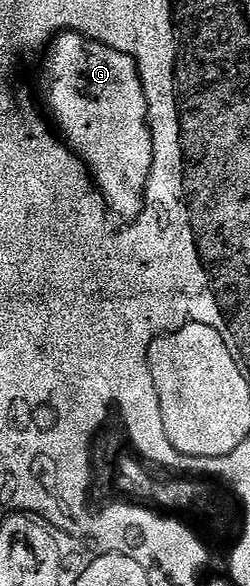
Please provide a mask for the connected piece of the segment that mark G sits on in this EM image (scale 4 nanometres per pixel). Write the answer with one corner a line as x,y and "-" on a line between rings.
65,31
55,36
43,57
43,76
39,79
39,87
51,110
54,130
61,136
62,142
83,160
108,208
114,214
116,211
124,215
124,220
134,219
143,207
143,193
147,189
153,165
151,124
147,122
147,102
135,59
75,31

